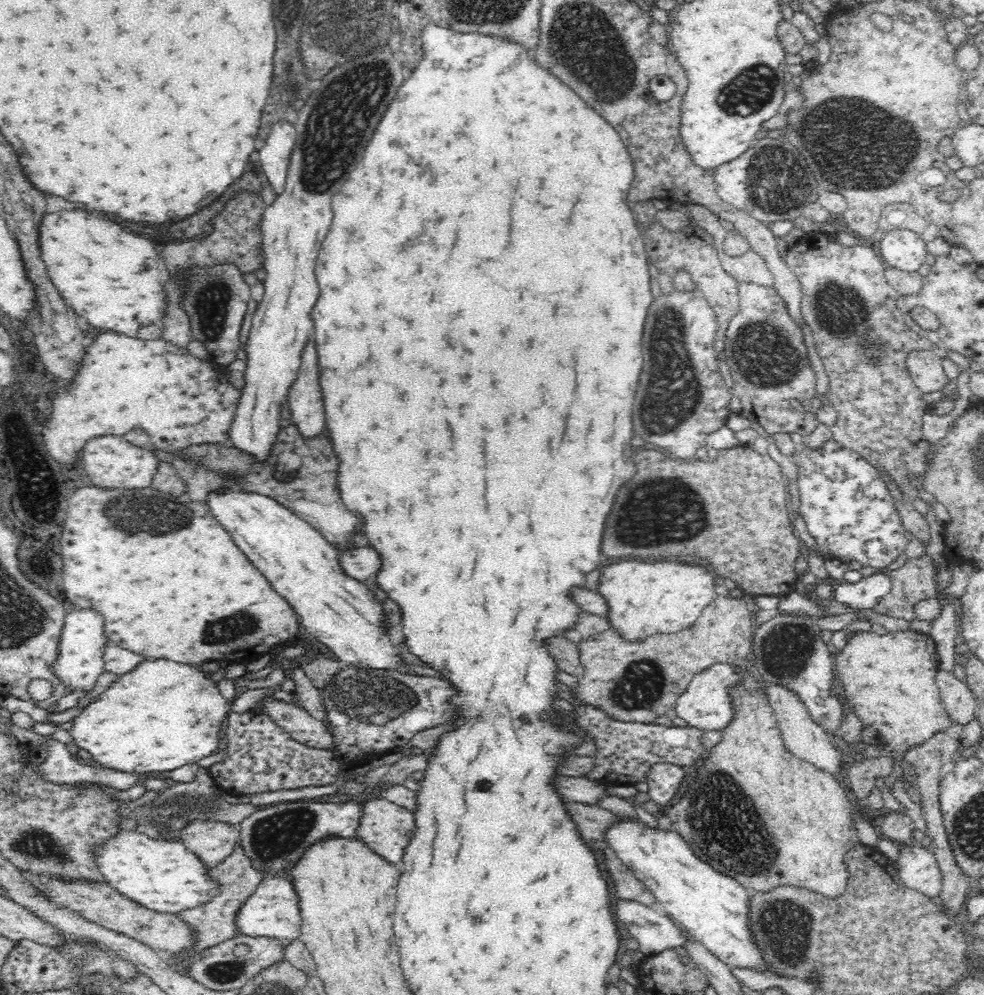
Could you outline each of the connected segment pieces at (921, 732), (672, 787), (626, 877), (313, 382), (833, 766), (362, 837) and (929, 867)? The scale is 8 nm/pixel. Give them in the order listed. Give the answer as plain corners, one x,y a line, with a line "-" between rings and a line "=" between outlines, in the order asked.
910,630
884,635
860,631
850,634
846,644
836,658
835,678
844,684
844,694
863,724
872,724
878,731
880,744
888,746
895,755
903,755
954,726
936,686
939,658
930,635
=
654,764
648,772
648,796
650,800
664,806
676,796
678,788
686,778
686,770
677,764
=
604,848
602,854
606,861
607,874
610,875
612,886
616,888
619,900
631,900
644,906
657,902
654,894
646,888
641,880
636,878
630,867
622,863
614,849
=
307,343
293,384
285,396
290,420
301,438
310,440
326,433
322,422
322,400
318,400
318,366
314,364
314,344
=
769,684
765,686
765,689
767,703
774,711
786,751
794,758
804,760
817,770
827,772
832,776
840,776
840,772
845,772
846,758
844,754
831,743
830,735
821,726
818,726
815,720
812,720
806,707
797,699
794,692
777,684
=
370,797
367,802
361,804
361,813
357,818
355,837
359,842
368,846
376,856
380,854
386,862
400,862
402,848
406,846
406,836
410,836
410,824
412,824
411,810
406,810
397,804
377,797
=
911,843
900,845
899,853
895,866
902,882
926,896
939,896
942,892
942,869
932,850

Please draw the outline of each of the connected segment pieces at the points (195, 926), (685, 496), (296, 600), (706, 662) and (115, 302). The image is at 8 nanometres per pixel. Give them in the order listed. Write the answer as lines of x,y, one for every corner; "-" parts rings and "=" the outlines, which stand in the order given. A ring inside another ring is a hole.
235,846
232,854
227,856
218,866
214,866
207,872
209,882
215,884
217,893
202,904
194,905
192,908
182,909
175,912
175,916
187,924
190,931
190,948
182,950
182,952
172,952
172,954
163,954
168,967
175,971
178,975
191,977
189,972
189,964
187,964
195,955
208,951
210,948
226,943
234,937
238,937
241,933
236,925
236,916
242,905
252,896
257,889
258,883
266,878
266,874
262,874
251,867
250,861
244,856
243,850
239,846
=
736,445
732,448
723,450
716,459
710,459
706,462
698,462
698,466
690,464
688,460
678,460
671,455
667,455
662,451
662,454
658,450
652,450
652,448
646,446
644,452
638,452
634,454
634,462
636,462
636,468
638,468
638,474
634,476
632,484
628,484
626,488
622,488
622,492
618,492
618,500
612,508
612,514
610,514
610,520
606,522
606,532
604,532
604,542
602,542
602,550
604,554
608,556
614,556
614,558
620,558
620,556
638,556
638,558
662,558
662,556
678,556
678,554
686,554
686,556
700,556
700,558
710,558
712,566
714,566
714,573
719,580
729,578
736,582
738,588
744,590
744,592
751,596
756,595
778,595
784,596
790,593
797,580
796,568
794,567
796,560
802,556
800,547
802,542
798,542
798,538
792,534
792,528
790,526
790,520
788,520
788,507
789,502
786,500
786,494
788,494
788,488
784,484
784,475
780,466
774,462
769,454
758,454
754,452
751,445
-
736,502
742,502
742,514
736,514
732,508
738,508
738,506
732,506
=
224,485
207,492
207,510
214,520
231,536
236,546
264,573
275,590
289,602
302,623
302,630
312,634
316,642
324,644
338,658
356,667
393,668
406,673
412,672
402,658
404,646
393,644
381,624
381,602
376,600
371,588
362,581
346,576
339,568
338,552
308,522
298,518
297,513
284,508
277,500
264,493
248,492
=
719,597
709,604
709,609
695,620
696,624
688,630
678,630
670,634
652,634
642,640
630,640
622,636
618,629
610,626
604,632
598,633
590,640
578,642
580,659
584,665
584,674
578,678
574,693
575,698
586,705
598,707
610,717
624,722
654,723
656,718
664,716
674,709
679,696
686,692
694,674
716,663
735,665
749,662
752,653
752,638
755,627
754,615
748,611
747,604
742,599
=
72,212
62,216
46,214
40,236
42,236
40,238
42,258
48,266
48,274
54,286
76,310
76,314
86,318
92,326
136,336
140,326
156,324
162,318
166,318
168,294
166,294
166,282
162,278
164,266
160,262
158,250
152,246
150,240
122,230
120,224
106,222
98,216
90,216
90,212
78,212
78,214

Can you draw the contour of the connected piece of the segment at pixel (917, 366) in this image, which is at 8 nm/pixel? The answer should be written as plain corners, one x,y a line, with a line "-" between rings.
913,351
907,356
906,368
918,388
928,392
941,391
947,384
941,358
933,351

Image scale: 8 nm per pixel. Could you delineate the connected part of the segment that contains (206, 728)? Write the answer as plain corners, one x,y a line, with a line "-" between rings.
143,660
132,672
120,675
94,702
71,720
69,732
74,738
73,744
90,753
96,765
136,773
166,772
215,754
220,748
220,728
231,711
231,704
220,695
217,682
211,680
209,675
192,664

